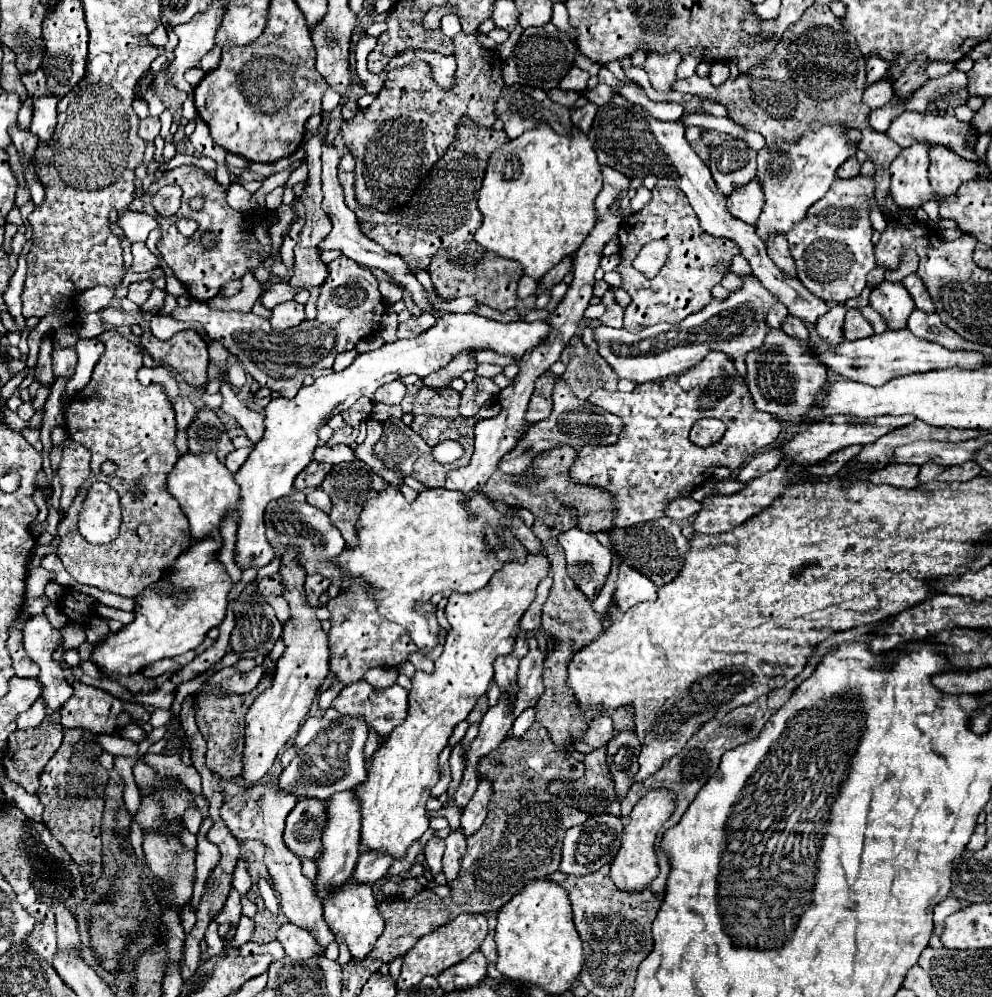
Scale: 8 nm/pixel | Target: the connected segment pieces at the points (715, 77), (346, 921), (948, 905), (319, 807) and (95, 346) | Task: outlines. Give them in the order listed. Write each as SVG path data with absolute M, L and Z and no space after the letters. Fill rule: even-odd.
M728 62L712 64L712 68L710 68L710 82L714 86L720 86L726 78L728 78Z
M346 880L344 886L340 886L328 894L328 898L324 900L324 920L330 926L330 930L346 942L346 946L356 962L360 962L372 950L374 942L378 940L378 936L384 930L384 920L374 904L372 886L366 886L366 884L360 884L354 880Z
M948 896L946 900L942 900L942 902L934 908L934 926L936 926L936 934L942 932L942 924L944 924L946 916L954 914L958 908L962 908L962 902L958 902L954 896Z
M312 798L300 800L286 818L284 842L288 850L300 858L318 860L324 824L326 824L326 804Z
M98 338L78 340L78 344L76 344L78 366L76 366L76 374L66 382L66 394L68 396L78 394L90 382L92 370L96 366L96 362L100 360L102 352L104 352L104 344Z

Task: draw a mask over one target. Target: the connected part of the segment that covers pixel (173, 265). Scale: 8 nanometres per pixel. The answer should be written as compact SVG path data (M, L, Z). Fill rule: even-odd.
M180 166L176 170L166 172L164 184L178 184L182 188L182 206L180 212L170 216L170 218L162 218L154 209L151 203L153 193L146 192L144 206L142 211L151 211L158 226L162 230L162 236L158 240L158 252L164 258L164 262L168 264L168 268L174 272L174 276L186 286L188 294L198 300L198 302L206 302L210 298L214 298L220 292L220 286L224 286L230 280L238 280L244 276L246 270L256 270L258 266L258 242L252 236L252 226L254 222L262 220L260 214L240 214L236 210L232 210L226 202L226 190L222 190L222 186L204 170L198 170L194 166ZM196 194L204 194L206 196L206 206L200 212L194 212L188 206L188 200ZM180 218L194 218L198 222L198 230L194 234L194 238L184 238L178 230L176 230L176 222ZM212 232L216 236L216 244L212 248L202 246L202 234Z

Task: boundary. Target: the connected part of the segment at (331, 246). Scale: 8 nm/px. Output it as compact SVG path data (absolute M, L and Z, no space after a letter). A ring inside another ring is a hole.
M322 124L318 126L318 132L316 132L316 134L318 134L320 140L322 140L322 194L324 194L322 208L324 208L324 212L326 212L326 214L330 216L330 220L332 220L332 232L318 244L318 250L320 250L320 252L324 252L324 250L338 250L338 252L342 252L346 258L352 258L354 262L358 262L360 266L366 266L366 268L380 268L380 270L388 272L394 282L398 282L400 286L404 286L404 288L412 294L412 298L414 298L414 302L416 302L416 306L418 306L420 310L434 310L432 304L428 304L426 294L424 294L420 282L416 280L416 276L408 272L404 260L402 260L400 256L394 256L394 254L384 252L384 248L380 248L376 242L372 242L370 238L366 238L366 236L362 234L354 212L344 204L342 186L340 186L340 182L338 182L340 152L336 150L336 146L332 146L332 144L326 142L326 128L324 128Z

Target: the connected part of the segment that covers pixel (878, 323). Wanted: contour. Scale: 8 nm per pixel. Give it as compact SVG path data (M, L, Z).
M866 306L866 308L862 308L862 314L866 316L866 320L872 324L872 328L874 328L874 332L884 332L888 326L886 326L886 322L884 322L884 318L874 310L874 308L870 308L870 306Z

